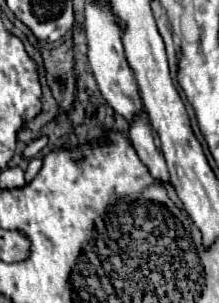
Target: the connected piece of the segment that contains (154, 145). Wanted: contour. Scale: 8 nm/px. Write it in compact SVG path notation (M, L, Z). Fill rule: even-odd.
M140 115L134 119L134 123L130 125L130 143L136 151L136 155L140 157L140 161L148 167L150 175L162 183L170 181L168 169L166 169L166 161L160 149L160 139L158 133L154 133L148 115Z

